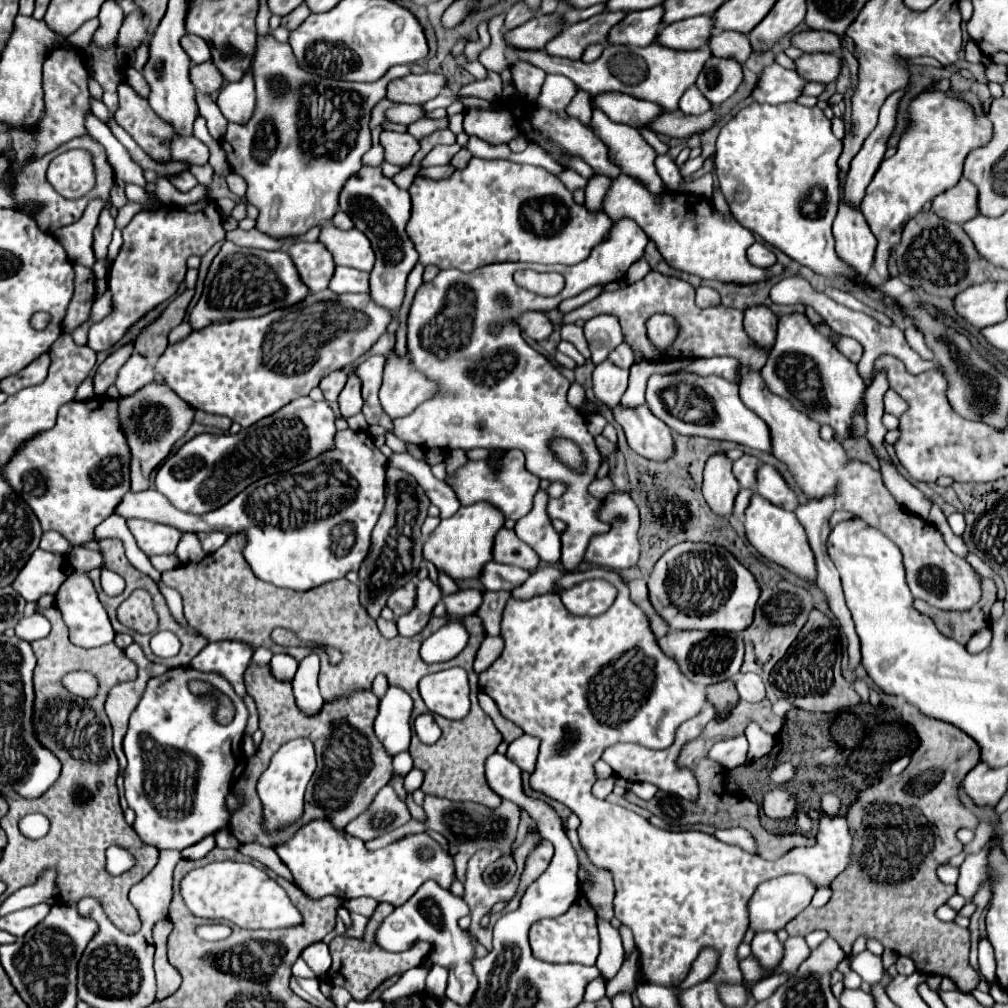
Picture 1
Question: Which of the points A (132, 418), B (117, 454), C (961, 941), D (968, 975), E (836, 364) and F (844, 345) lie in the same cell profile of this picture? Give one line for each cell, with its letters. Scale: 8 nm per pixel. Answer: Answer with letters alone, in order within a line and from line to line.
A
B
C D
E
F

